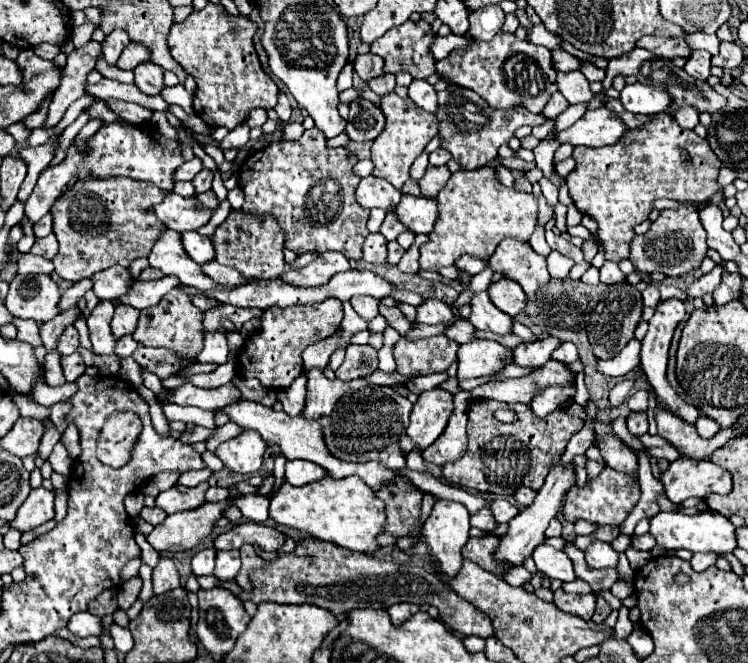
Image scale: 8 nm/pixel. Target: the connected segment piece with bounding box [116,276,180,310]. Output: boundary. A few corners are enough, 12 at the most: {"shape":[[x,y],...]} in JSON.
{"shape":[[178,278],[136,280],[130,292],[116,300],[138,310],[156,306]]}

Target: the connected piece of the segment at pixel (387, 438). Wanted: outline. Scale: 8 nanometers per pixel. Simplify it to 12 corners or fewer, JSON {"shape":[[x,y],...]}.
{"shape":[[308,370],[302,414],[338,460],[402,470],[412,402]]}

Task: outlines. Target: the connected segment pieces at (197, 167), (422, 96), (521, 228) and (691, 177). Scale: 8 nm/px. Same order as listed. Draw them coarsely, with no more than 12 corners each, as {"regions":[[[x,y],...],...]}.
{"regions":[[[200,158],[176,170],[176,180],[192,180],[201,170]],[[412,80],[408,96],[422,110],[436,114],[438,98],[432,84]],[[492,168],[454,172],[420,246],[436,272],[480,260],[504,238],[528,242],[534,194]],[[668,112],[574,148],[574,206],[606,260],[630,256],[654,198],[706,202],[716,154]]]}

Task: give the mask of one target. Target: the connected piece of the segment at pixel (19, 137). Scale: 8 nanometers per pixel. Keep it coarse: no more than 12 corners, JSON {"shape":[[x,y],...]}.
{"shape":[[22,122],[8,126],[6,132],[18,142],[26,142],[30,130]]}

